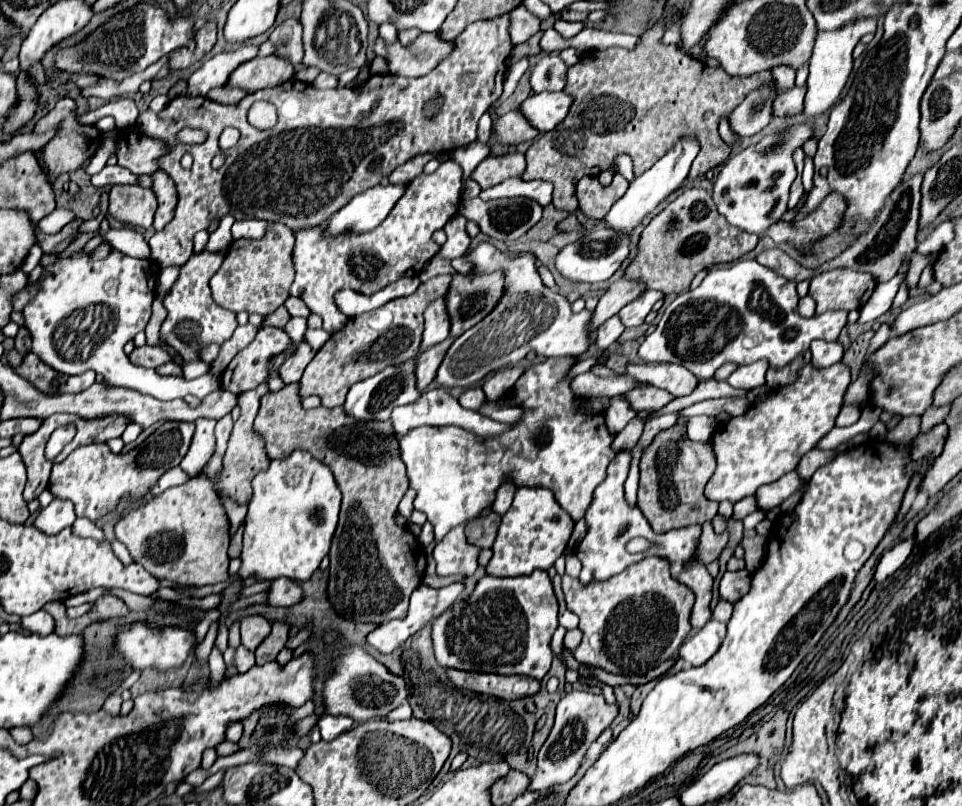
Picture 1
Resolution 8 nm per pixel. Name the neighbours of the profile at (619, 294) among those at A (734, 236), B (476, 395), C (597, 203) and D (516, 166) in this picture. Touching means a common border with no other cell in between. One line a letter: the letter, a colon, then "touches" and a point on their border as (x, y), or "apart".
A: touches (635, 281)
B: apart
C: apart
D: apart

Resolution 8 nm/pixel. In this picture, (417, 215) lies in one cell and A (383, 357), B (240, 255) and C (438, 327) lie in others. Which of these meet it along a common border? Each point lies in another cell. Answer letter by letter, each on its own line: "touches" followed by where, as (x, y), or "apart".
A: touches (342, 328)
B: touches (293, 262)
C: apart

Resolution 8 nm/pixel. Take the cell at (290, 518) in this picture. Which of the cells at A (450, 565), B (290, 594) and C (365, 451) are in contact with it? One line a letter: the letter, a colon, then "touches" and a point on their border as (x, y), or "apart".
A: apart
B: touches (283, 576)
C: touches (334, 479)

